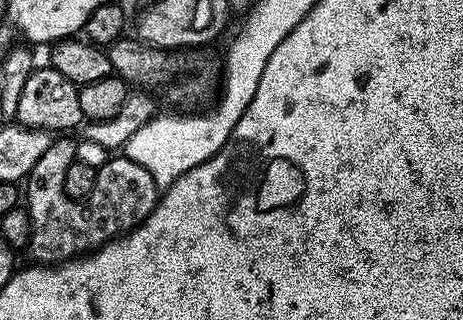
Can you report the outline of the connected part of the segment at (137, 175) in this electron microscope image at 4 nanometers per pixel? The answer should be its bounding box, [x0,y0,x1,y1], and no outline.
[23,136,159,263]

